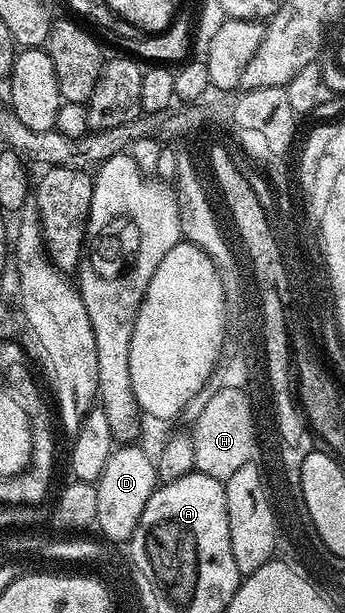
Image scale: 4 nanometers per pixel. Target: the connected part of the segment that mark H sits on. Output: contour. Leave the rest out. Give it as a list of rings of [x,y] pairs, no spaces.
[[[225,387],[217,388],[217,393],[212,393],[204,401],[204,406],[200,409],[200,414],[196,417],[196,422],[190,428],[190,436],[192,438],[192,447],[194,451],[194,469],[197,473],[205,473],[217,479],[225,479],[230,475],[236,474],[236,465],[244,462],[248,458],[250,451],[253,450],[252,425],[249,425],[249,416],[253,413],[253,406],[249,398],[238,397],[237,392],[229,392]]]

